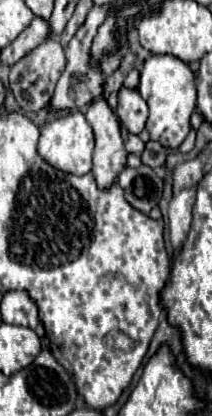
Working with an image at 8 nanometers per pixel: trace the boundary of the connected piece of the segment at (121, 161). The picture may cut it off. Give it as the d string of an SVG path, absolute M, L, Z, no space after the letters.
M101 97L89 105L85 117L95 133L93 177L99 187L109 187L127 163L119 115L109 107L107 99Z

